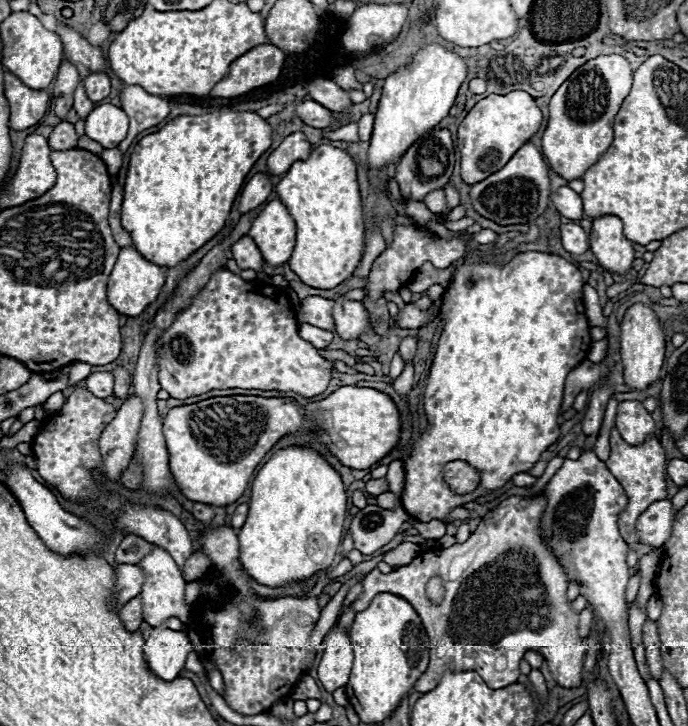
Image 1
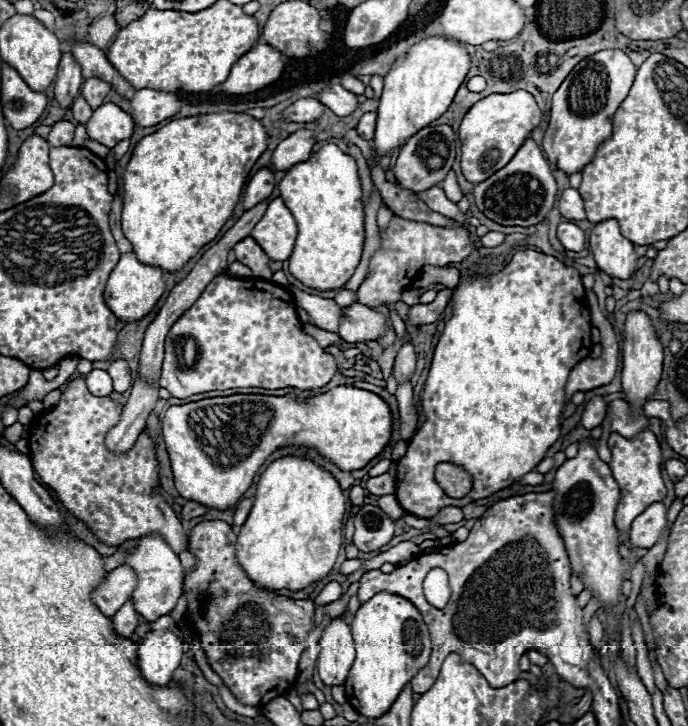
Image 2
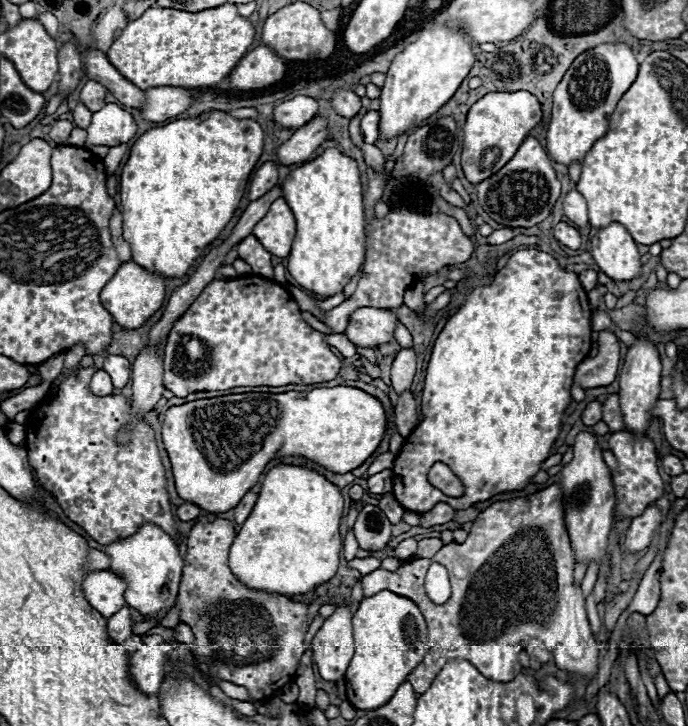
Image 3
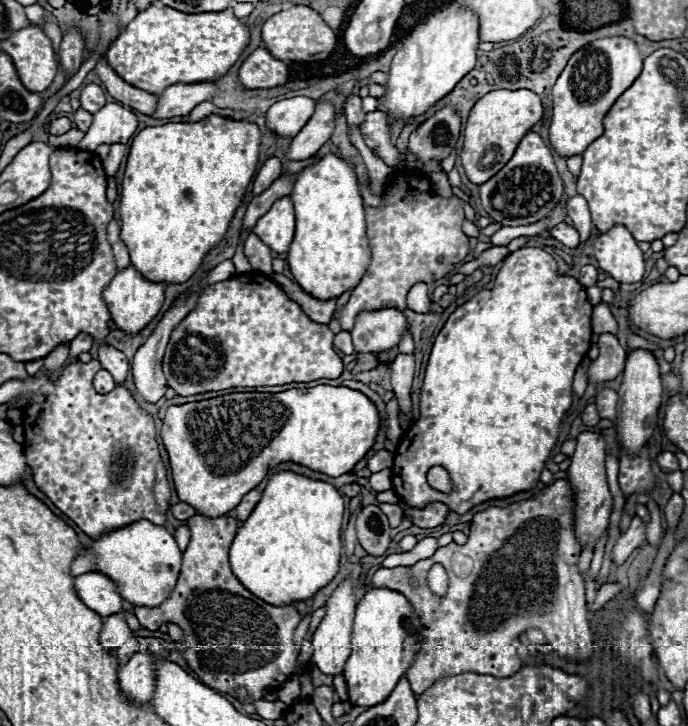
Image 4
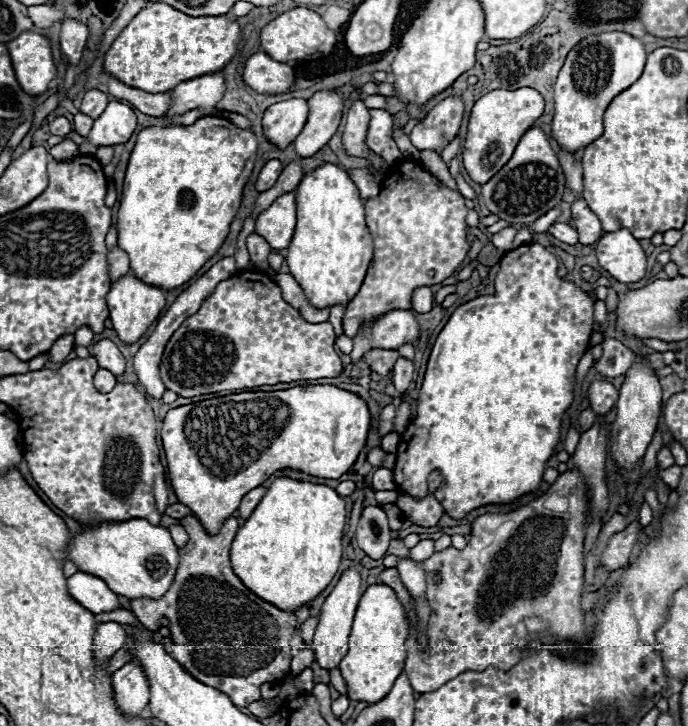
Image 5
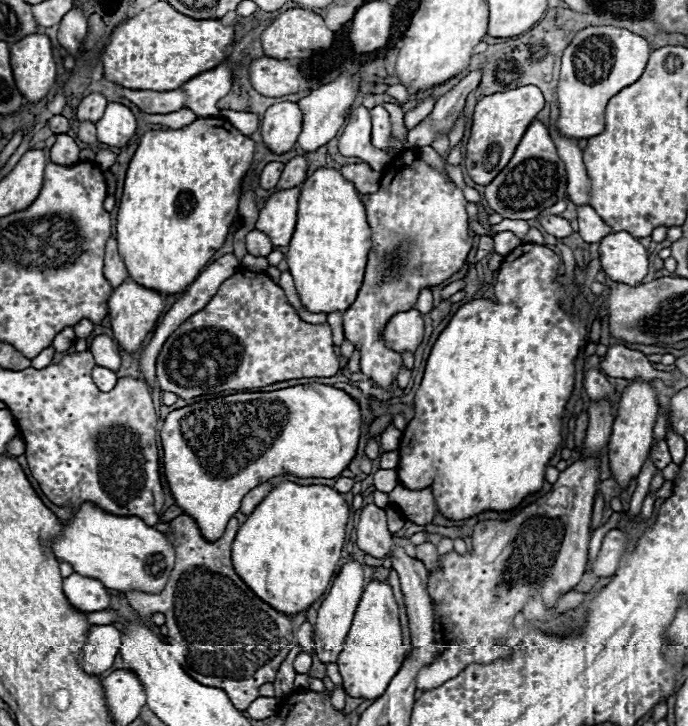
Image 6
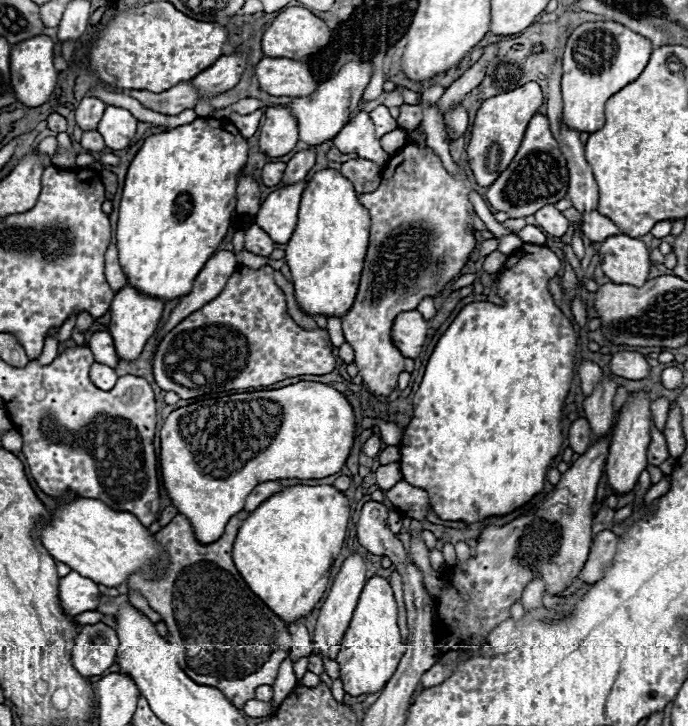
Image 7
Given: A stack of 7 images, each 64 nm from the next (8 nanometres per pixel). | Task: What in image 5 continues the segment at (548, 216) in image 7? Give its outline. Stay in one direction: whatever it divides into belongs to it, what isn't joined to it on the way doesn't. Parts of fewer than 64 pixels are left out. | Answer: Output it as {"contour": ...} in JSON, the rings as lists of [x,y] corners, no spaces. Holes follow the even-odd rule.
{"contour":[[[554,222],[554,224],[548,228],[548,232],[550,232],[554,238],[558,238],[558,240],[562,240],[562,242],[566,242],[566,244],[576,244],[576,242],[578,242],[578,232],[576,232],[570,224],[566,224],[566,222]]]}

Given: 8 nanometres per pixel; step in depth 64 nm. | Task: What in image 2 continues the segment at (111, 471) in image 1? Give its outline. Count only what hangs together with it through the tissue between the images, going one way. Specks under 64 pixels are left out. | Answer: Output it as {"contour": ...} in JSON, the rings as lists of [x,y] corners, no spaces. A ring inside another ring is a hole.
{"contour":[[[136,376],[132,384],[132,394],[124,404],[122,420],[106,436],[108,448],[112,448],[114,452],[126,452],[128,448],[132,448],[132,444],[136,442],[136,436],[144,430],[148,414],[154,410],[158,392],[160,392],[160,384],[156,382],[150,384],[144,378]]]}

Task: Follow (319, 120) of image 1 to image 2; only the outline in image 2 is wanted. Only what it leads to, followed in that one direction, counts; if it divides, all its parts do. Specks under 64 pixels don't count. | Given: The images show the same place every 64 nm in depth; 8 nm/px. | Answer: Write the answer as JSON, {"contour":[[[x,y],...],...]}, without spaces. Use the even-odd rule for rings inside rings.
{"contour":[[[300,98],[294,104],[290,104],[282,112],[282,116],[288,122],[314,122],[314,120],[320,118],[322,110],[324,108],[322,108],[322,104],[318,100],[314,100],[314,98]]]}

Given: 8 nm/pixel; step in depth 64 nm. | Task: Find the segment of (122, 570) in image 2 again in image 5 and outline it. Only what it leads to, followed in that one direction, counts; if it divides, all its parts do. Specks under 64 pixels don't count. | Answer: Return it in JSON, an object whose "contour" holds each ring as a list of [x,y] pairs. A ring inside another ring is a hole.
{"contour":[[[76,572],[66,580],[66,584],[68,584],[70,596],[92,614],[110,612],[118,608],[118,596],[106,586],[104,580],[92,574]]]}

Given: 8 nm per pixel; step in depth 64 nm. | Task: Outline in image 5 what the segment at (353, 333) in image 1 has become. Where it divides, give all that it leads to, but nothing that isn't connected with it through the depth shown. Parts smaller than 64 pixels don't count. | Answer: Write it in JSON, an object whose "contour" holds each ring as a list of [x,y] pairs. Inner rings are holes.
{"contour":[[[396,310],[384,314],[368,330],[360,330],[354,338],[354,350],[350,354],[352,364],[358,364],[368,348],[398,350],[404,344],[414,344],[420,336],[420,326],[414,310]]]}

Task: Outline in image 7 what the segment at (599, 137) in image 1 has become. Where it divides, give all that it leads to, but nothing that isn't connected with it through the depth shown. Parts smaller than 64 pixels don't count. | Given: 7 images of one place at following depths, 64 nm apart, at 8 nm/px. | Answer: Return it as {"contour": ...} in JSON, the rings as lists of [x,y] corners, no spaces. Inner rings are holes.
{"contour":[[[584,22],[568,38],[564,48],[564,122],[578,132],[596,132],[604,126],[604,102],[620,88],[636,80],[652,54],[652,42],[618,22]]]}

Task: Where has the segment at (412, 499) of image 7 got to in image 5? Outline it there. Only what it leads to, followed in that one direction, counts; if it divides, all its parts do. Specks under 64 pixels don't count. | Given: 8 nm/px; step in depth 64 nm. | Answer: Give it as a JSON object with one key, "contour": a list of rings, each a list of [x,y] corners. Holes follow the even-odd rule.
{"contour":[[[398,492],[396,506],[412,524],[418,526],[436,526],[440,516],[444,514],[440,502],[432,494],[426,494],[424,498],[412,498],[410,494]]]}

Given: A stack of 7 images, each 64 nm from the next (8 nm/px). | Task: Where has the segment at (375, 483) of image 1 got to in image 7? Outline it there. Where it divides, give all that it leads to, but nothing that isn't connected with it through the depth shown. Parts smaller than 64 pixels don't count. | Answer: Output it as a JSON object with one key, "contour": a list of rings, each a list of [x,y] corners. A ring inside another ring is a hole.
{"contour":[[[392,462],[392,464],[380,466],[380,468],[376,470],[376,480],[378,480],[380,490],[390,490],[398,480],[402,480],[400,464],[398,464],[398,462]]]}

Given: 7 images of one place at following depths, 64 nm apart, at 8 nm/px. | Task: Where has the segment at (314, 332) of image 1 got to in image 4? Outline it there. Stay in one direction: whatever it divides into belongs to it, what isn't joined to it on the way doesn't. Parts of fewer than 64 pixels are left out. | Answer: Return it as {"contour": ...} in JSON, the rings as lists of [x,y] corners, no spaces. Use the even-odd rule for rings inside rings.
{"contour":[[[340,332],[340,334],[336,334],[336,338],[334,338],[334,346],[340,350],[340,352],[344,352],[344,354],[352,354],[352,338],[350,338],[350,334],[348,332]]]}

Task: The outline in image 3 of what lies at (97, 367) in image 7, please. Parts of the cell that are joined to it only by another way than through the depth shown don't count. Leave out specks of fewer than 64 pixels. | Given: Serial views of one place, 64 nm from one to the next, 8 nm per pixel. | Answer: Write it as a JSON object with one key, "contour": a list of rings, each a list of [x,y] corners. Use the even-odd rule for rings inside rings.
{"contour":[[[98,370],[94,376],[92,376],[92,382],[90,382],[90,388],[96,396],[108,396],[112,394],[114,386],[112,386],[112,380],[110,376],[104,372],[104,370]]]}

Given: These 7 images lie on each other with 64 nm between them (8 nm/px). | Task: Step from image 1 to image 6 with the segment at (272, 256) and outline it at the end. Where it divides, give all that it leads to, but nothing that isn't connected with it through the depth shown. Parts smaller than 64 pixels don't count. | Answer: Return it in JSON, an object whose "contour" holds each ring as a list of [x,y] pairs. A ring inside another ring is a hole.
{"contour":[[[302,184],[288,190],[278,190],[266,200],[264,208],[260,210],[260,216],[256,220],[256,230],[270,236],[274,246],[290,244],[290,238],[296,226],[300,190],[302,190]]]}

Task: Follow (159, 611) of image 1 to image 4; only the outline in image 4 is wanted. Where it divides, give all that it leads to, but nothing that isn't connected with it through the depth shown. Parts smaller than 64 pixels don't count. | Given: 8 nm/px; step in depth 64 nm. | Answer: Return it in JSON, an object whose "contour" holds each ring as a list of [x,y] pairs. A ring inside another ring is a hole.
{"contour":[[[138,520],[124,528],[116,528],[102,538],[94,538],[90,546],[84,546],[82,554],[86,550],[92,550],[94,554],[94,572],[108,576],[116,584],[120,596],[134,606],[162,604],[176,586],[176,576],[180,574],[182,552],[172,534],[164,526],[156,526],[148,520]]]}

